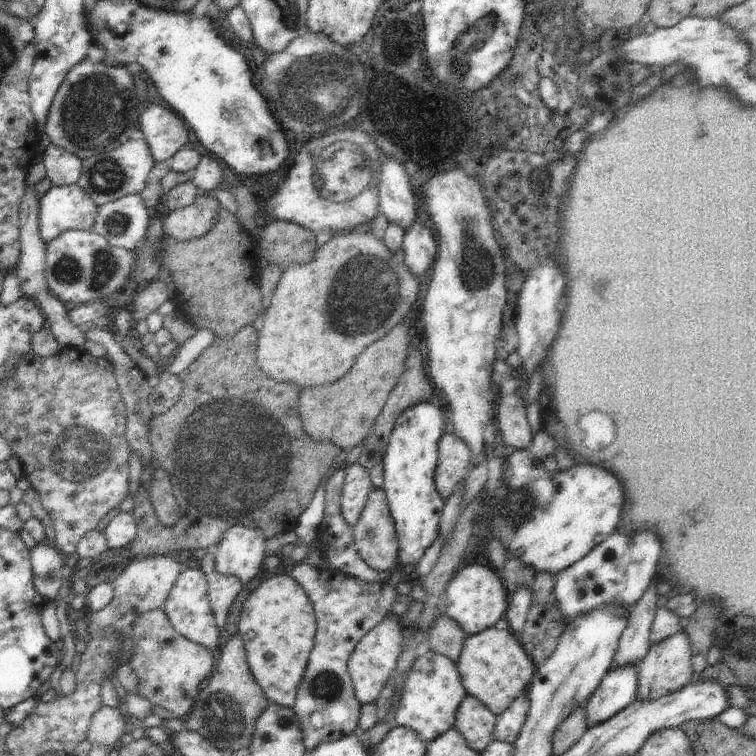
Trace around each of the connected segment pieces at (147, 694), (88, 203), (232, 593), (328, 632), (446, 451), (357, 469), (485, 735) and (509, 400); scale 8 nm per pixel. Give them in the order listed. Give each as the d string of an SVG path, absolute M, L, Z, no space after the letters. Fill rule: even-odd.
M163 608L149 610L146 614L142 614L142 618L138 618L136 624L133 624L133 628L136 646L134 646L134 656L132 656L129 665L135 670L138 680L140 680L139 694L150 700L154 706L162 706L172 712L177 720L186 719L198 693L208 686L210 678L216 674L212 651L180 636Z
M77 185L54 186L39 200L39 233L46 246L66 230L90 231L97 204Z
M214 548L201 560L201 568L208 582L209 603L220 632L227 631L226 618L234 598L242 590L242 582L236 576L220 574L215 569Z
M307 562L296 564L290 570L289 575L302 586L304 592L308 595L314 607L317 622L314 646L292 706L296 718L300 720L304 746L307 751L312 753L312 750L316 750L320 744L344 738L358 728L362 704L354 694L354 685L347 669L349 658L364 635L368 634L368 631L372 630L377 624L380 624L386 618L388 612L392 610L392 605L398 602L397 586L409 578L405 572L392 571L390 578L384 580L384 582L364 582L364 580L356 577L347 578L334 570L316 568Z
M444 433L438 441L438 452L435 483L438 494L446 501L471 470L472 450L456 434Z
M354 463L346 469L340 497L341 513L346 524L353 527L358 522L360 513L364 510L372 489L371 474L364 466Z
M466 695L458 707L454 727L464 736L466 744L476 752L484 752L493 741L493 730L497 716L494 716L478 698Z
M516 391L501 399L498 405L496 415L503 443L515 450L530 448L534 436L528 423L528 403Z

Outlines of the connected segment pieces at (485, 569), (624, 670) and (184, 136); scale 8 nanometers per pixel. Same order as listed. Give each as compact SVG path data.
M478 563L456 572L456 576L448 583L445 591L445 614L456 620L460 628L470 636L494 627L494 624L504 617L509 605L509 591L503 577L495 569Z
M622 666L610 670L588 699L586 706L586 728L590 730L632 704L638 692L638 667Z
M152 104L139 115L140 130L144 133L156 163L171 160L189 137L184 120L160 104Z

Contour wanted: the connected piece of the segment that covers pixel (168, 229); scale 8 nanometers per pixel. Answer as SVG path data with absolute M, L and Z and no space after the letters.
M201 193L194 204L163 217L163 232L178 241L202 238L214 228L221 207L215 196Z

